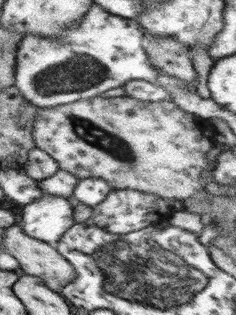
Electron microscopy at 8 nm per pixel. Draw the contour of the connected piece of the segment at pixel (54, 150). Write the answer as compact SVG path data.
M99 95L53 108L38 108L33 139L37 148L57 161L59 169L69 171L79 179L101 178L109 182L112 189L137 189L183 203L199 193L208 192L203 190L203 169L212 165L207 160L207 152L215 145L211 141L211 130L206 119L179 109L171 99L150 102L127 96Z

